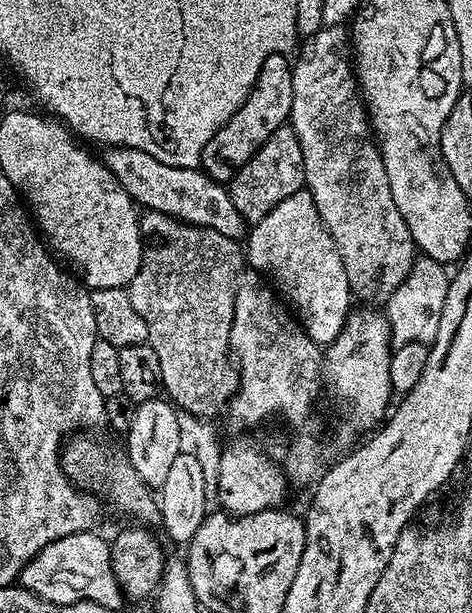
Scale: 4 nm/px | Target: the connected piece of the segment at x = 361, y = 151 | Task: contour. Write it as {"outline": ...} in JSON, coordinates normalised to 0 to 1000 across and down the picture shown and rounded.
{"outline":[[[686,41],[642,72],[633,75],[636,95],[619,106],[623,168],[614,202],[640,240],[648,312],[665,325],[674,351],[716,403],[748,480],[756,486],[818,488],[864,454],[886,408],[873,395],[879,393],[877,383],[860,357],[852,357],[852,344],[843,344],[835,331],[805,238],[792,228],[780,181],[754,137],[750,106],[742,98],[742,54],[729,41]]]}

